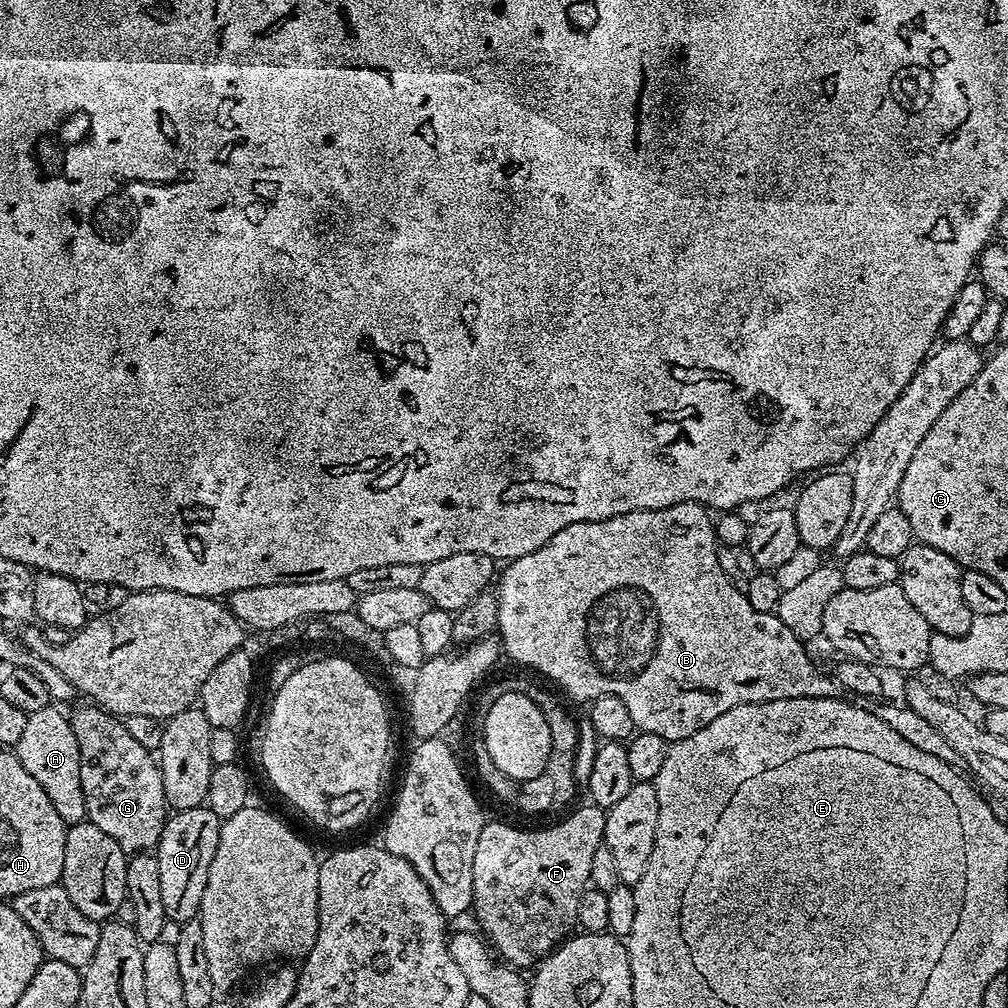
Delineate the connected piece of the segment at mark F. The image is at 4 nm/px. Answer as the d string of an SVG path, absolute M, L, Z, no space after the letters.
M585 803L585 808L580 808L577 812L569 811L561 824L556 824L553 828L540 828L537 832L523 832L520 828L515 828L512 824L492 824L485 823L481 836L478 837L478 846L474 850L474 882L472 883L472 906L471 911L476 912L476 920L480 923L479 931L490 941L491 947L497 948L501 961L507 962L517 970L531 969L540 963L557 944L561 943L565 938L573 935L574 929L577 927L576 919L578 918L578 898L582 898L584 889L590 884L590 865L594 858L594 850L598 850L598 846L604 842L604 818L605 809L597 808L595 804Z

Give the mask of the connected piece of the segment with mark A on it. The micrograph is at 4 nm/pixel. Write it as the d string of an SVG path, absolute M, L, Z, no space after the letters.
M49 706L42 710L36 710L34 713L28 714L28 721L26 722L26 730L22 734L22 742L18 742L14 746L14 755L16 755L22 762L22 766L26 770L26 774L30 774L34 778L34 782L38 782L38 786L42 786L42 790L46 790L46 798L50 798L50 803L54 805L54 810L58 810L58 818L64 820L65 825L71 826L73 824L81 823L87 817L86 798L82 794L82 778L80 777L80 755L78 754L78 742L74 738L74 730L72 729L71 719L67 715L64 716L59 712L59 707Z

